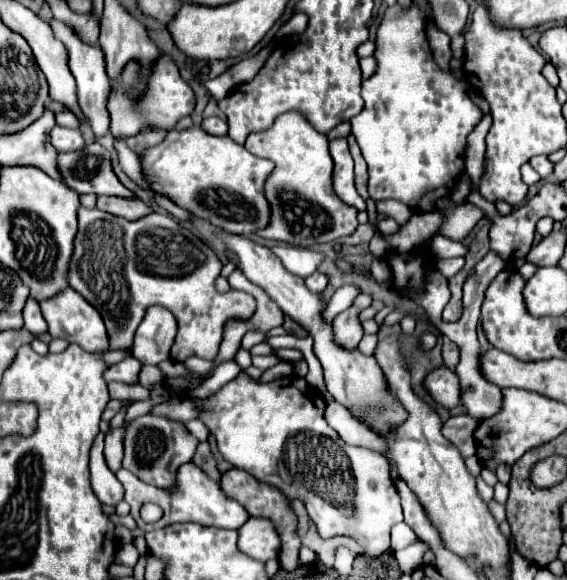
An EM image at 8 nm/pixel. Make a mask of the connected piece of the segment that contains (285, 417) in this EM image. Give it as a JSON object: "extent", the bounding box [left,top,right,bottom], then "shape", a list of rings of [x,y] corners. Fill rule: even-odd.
{"extent":[196,374,402,558],"shape":[[[240,374],[216,396],[196,402],[202,408],[208,408],[200,420],[216,436],[218,450],[224,460],[254,474],[258,480],[276,486],[288,498],[300,498],[306,504],[308,516],[318,526],[322,538],[346,534],[354,538],[370,558],[376,558],[390,548],[391,528],[396,522],[402,522],[402,506],[400,494],[390,476],[388,460],[376,450],[350,444],[346,446],[338,432],[332,430],[324,420],[326,404],[322,394],[314,392],[314,388],[308,388],[302,378],[286,376],[268,384],[260,384],[246,374]],[[290,436],[294,436],[294,446],[286,446],[286,458],[282,458],[282,444],[286,444]],[[292,464],[294,470],[290,470]],[[332,470],[338,470],[338,474],[334,476]],[[334,478],[348,478],[348,484],[344,484],[348,486],[348,496],[342,496],[338,502],[334,502]],[[306,486],[310,490],[306,490]],[[350,486],[352,510],[342,506],[342,502],[350,502]]]}

